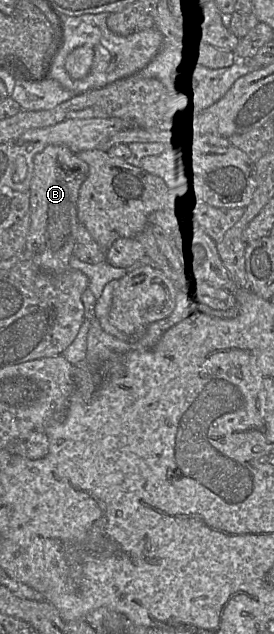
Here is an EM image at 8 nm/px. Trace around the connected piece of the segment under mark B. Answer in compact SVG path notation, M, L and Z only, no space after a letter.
M49 145L34 157L34 173L30 185L30 228L27 235L26 251L29 251L39 266L54 274L70 269L69 261L81 225L77 216L77 201L81 185L88 174L88 164L78 154L64 145Z

